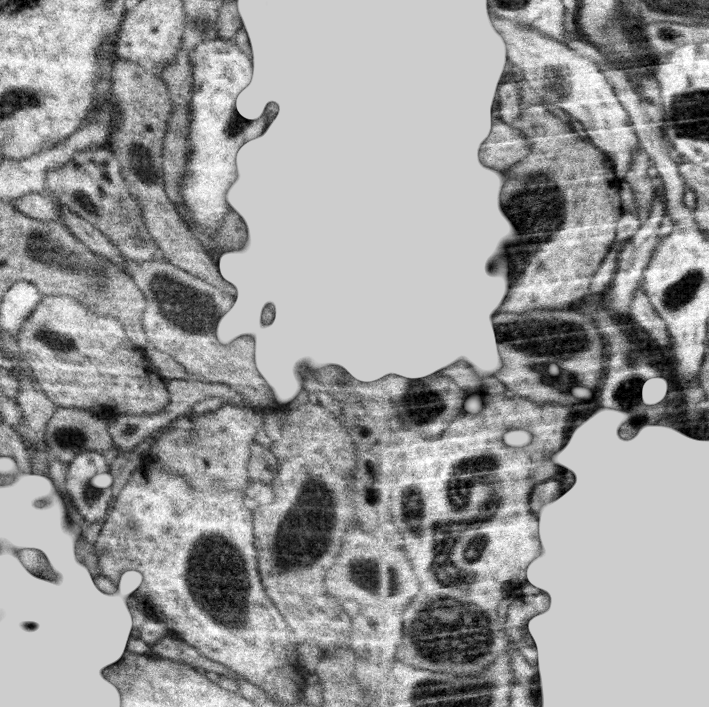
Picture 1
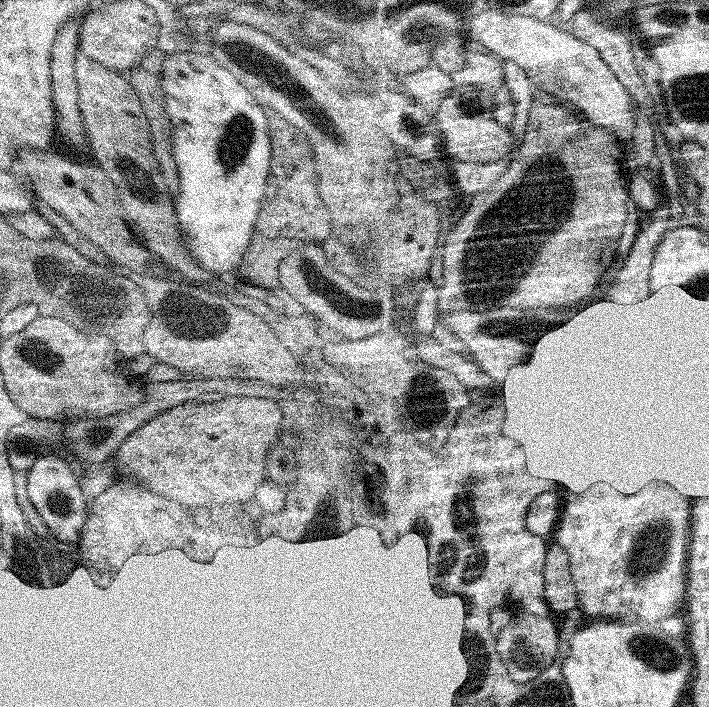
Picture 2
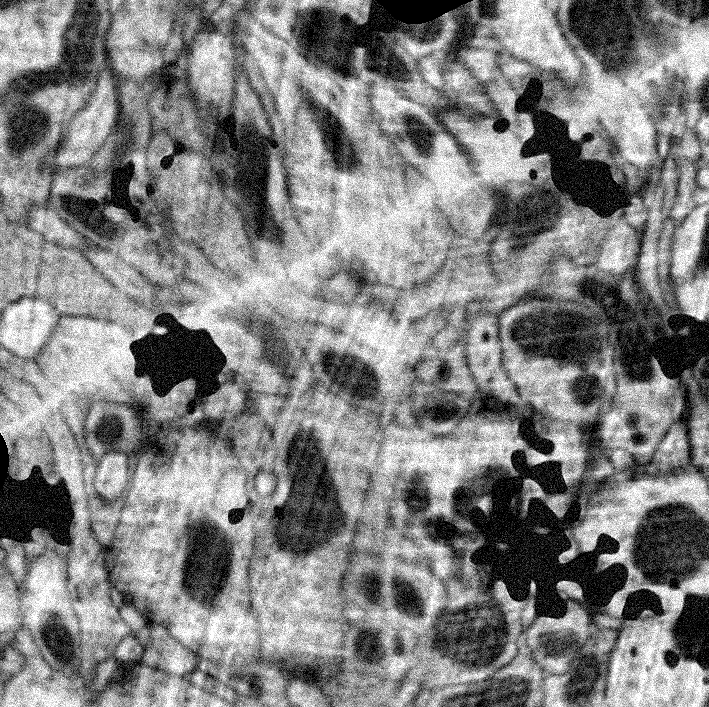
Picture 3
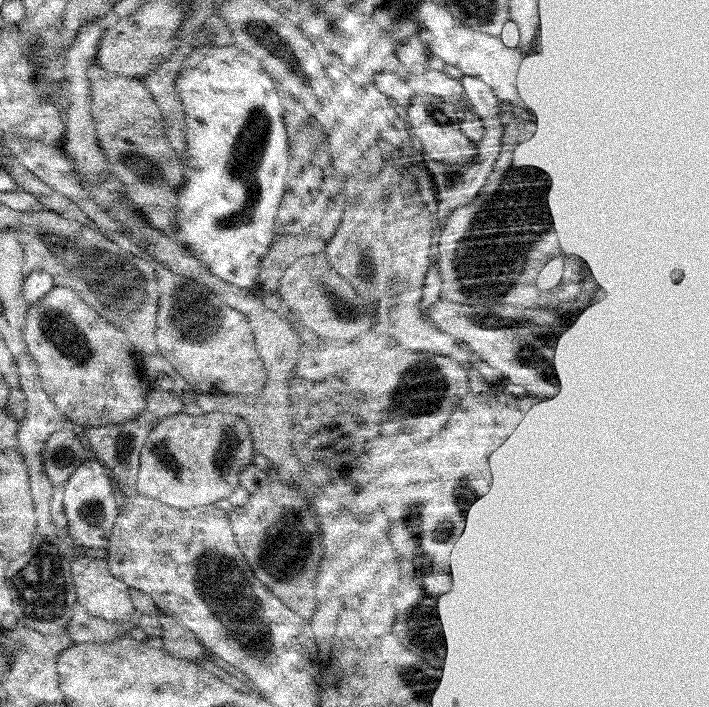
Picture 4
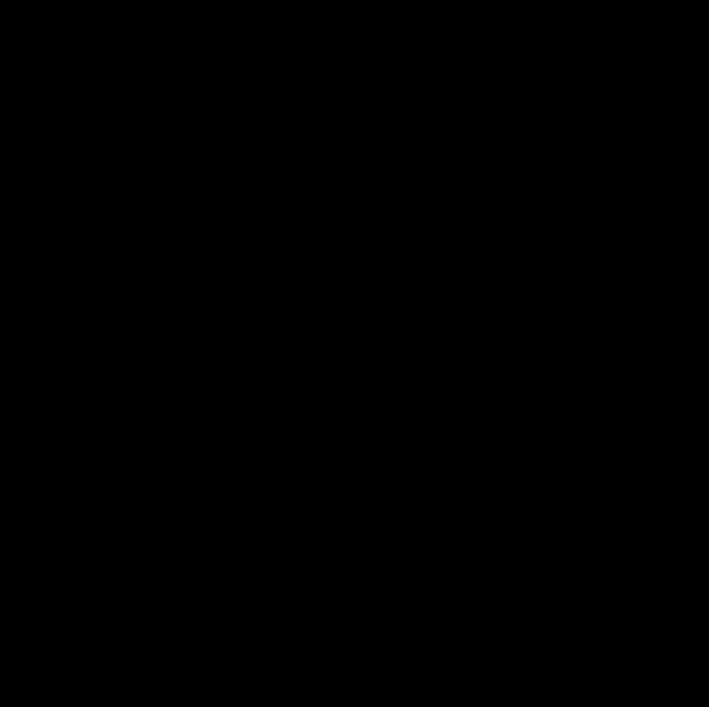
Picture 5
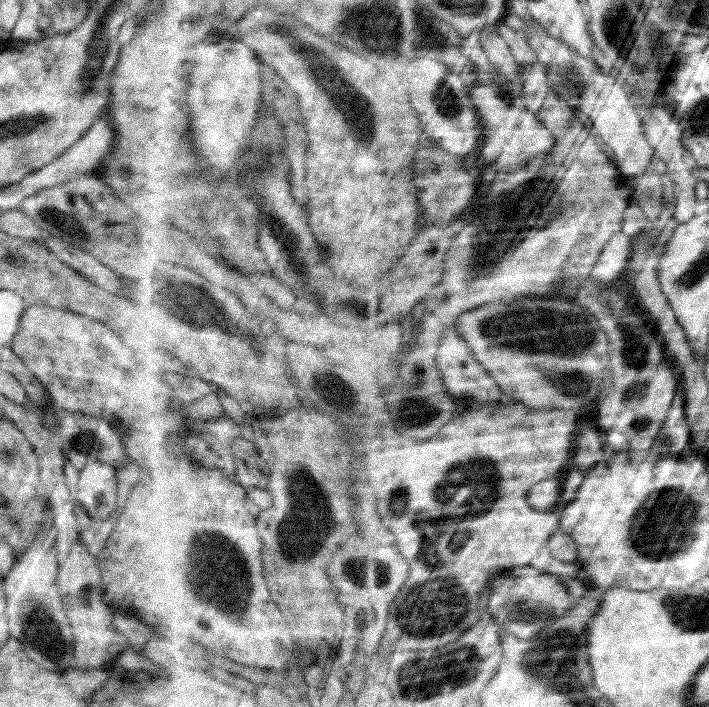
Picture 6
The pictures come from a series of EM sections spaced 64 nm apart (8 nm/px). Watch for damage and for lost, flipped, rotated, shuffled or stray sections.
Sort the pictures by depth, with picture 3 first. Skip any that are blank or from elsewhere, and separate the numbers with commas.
3, 6, 1, 2, 4

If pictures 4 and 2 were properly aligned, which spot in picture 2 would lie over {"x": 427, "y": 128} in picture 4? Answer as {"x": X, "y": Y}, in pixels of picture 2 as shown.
{"x": 449, "y": 122}

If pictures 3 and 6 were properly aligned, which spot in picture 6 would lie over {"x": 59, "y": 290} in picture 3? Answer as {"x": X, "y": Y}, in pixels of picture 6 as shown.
{"x": 31, "y": 285}

